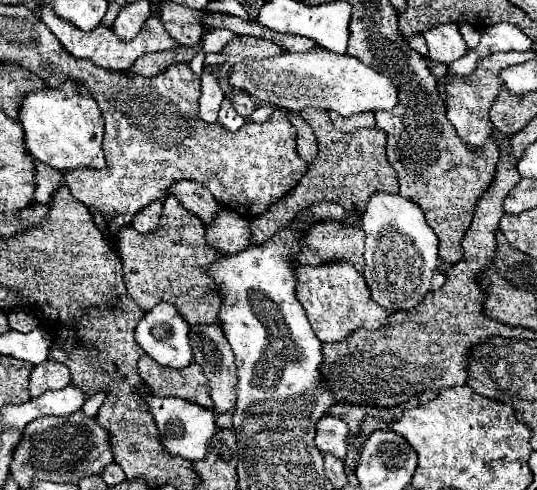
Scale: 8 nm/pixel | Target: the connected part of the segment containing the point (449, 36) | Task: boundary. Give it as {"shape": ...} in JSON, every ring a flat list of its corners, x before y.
{"shape":[[453,22,439,24,437,28,427,30,423,36,429,46,429,58,435,62,451,64,467,54,467,44,459,32,459,26]]}

